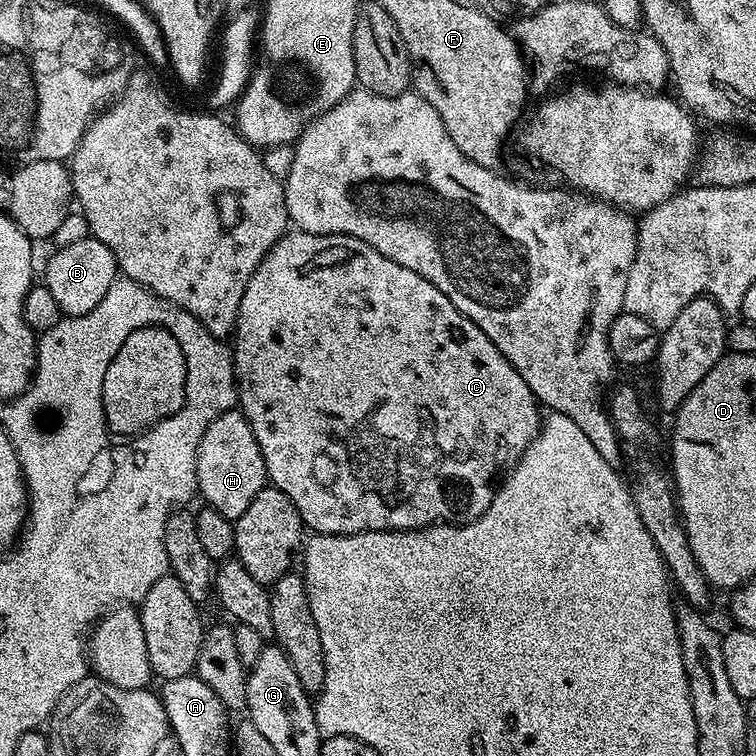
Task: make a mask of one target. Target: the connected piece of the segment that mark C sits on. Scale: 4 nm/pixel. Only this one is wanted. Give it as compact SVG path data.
M299 230L285 232L284 237L268 251L266 258L262 258L262 262L254 270L254 274L246 286L246 294L242 294L242 306L238 310L234 329L235 340L236 344L231 345L232 368L236 372L239 411L243 412L245 418L250 422L250 430L254 430L254 438L258 438L258 446L262 450L262 458L268 471L269 481L275 488L282 490L282 494L286 494L286 498L290 498L290 502L294 502L305 529L312 534L341 536L342 534L358 534L359 532L408 532L411 528L426 528L430 524L441 522L469 524L470 521L486 514L486 510L496 493L498 481L512 471L512 467L522 458L526 446L530 446L530 442L540 433L541 405L538 403L536 395L530 390L530 386L526 386L526 382L522 382L522 374L518 374L518 370L514 370L514 366L510 366L510 362L502 354L502 350L498 350L498 346L494 346L494 342L490 342L490 338L486 338L486 334L474 321L462 315L454 306L454 302L450 302L450 298L446 298L446 294L442 294L442 290L438 290L438 286L426 282L426 278L422 278L422 274L414 274L414 270L406 270L406 266L398 266L398 262L390 262L390 258L378 254L378 250L374 250L374 246L370 246L353 236L343 236L342 234L323 236Z

